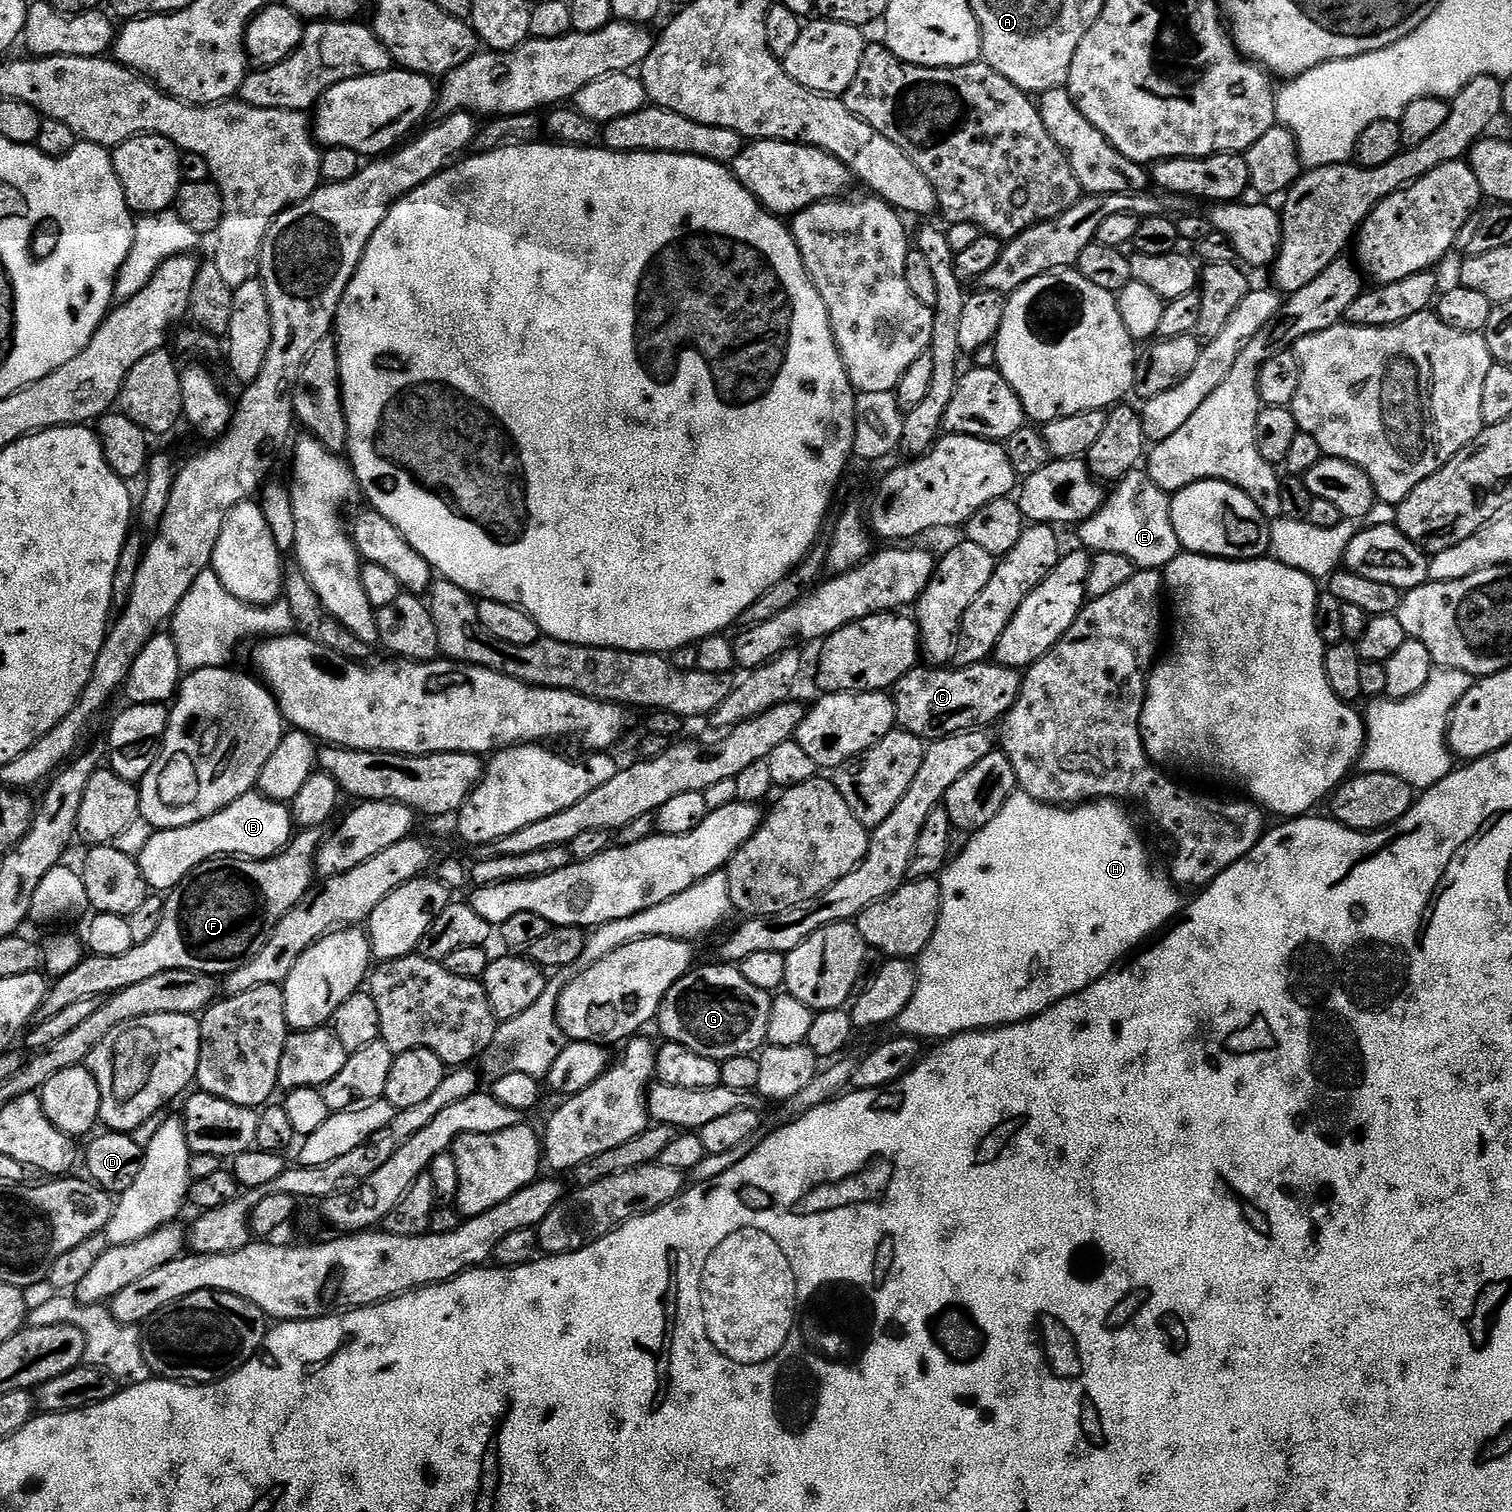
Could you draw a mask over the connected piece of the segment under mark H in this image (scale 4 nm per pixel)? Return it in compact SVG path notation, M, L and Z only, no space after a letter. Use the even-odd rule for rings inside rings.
M1019 790L1012 793L996 817L969 839L972 841L961 850L960 857L956 861L953 859L939 873L940 917L926 950L918 957L914 998L910 998L906 1010L902 1010L902 1014L894 1021L895 1027L900 1027L897 1029L903 1035L939 1042L957 1036L960 1032L1003 1028L1005 1024L1023 1024L1059 1000L1089 988L1095 980L1113 971L1143 940L1154 935L1165 924L1171 924L1180 915L1182 899L1177 885L1165 873L1163 876L1152 869L1148 852L1144 849L1144 840L1136 833L1135 822L1120 808L1123 807L1115 800L1085 802L1079 806L1053 806L1038 802Z

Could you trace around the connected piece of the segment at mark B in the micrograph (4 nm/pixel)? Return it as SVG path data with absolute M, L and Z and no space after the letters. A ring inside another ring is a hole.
M253 790L230 802L230 806L218 810L213 816L202 818L190 826L153 831L150 842L146 842L139 854L138 863L149 889L164 894L181 884L202 862L217 858L269 860L292 841L293 835L289 805L269 800Z

